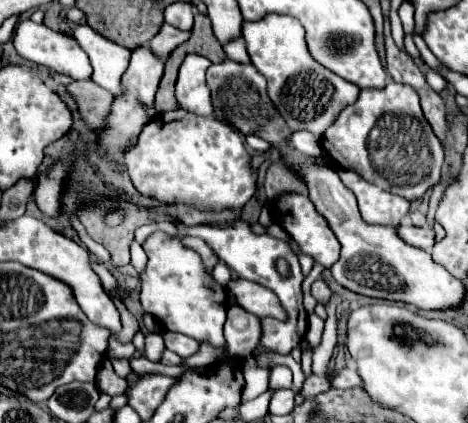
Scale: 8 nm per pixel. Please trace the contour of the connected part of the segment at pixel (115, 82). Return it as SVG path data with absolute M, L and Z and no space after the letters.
M79 24L77 30L73 32L73 36L91 60L91 66L93 66L91 80L95 84L99 84L101 88L109 90L111 94L119 94L121 92L121 76L129 64L131 50L103 38L91 26Z

